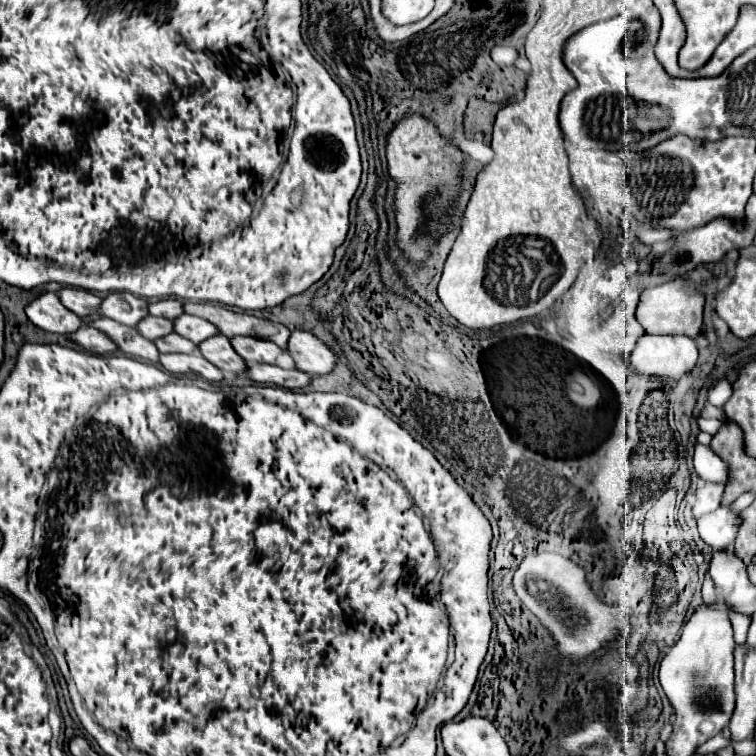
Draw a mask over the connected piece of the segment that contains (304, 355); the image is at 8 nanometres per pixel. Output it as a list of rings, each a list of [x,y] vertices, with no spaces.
[[[293,331],[289,337],[287,353],[293,357],[295,369],[311,375],[329,373],[337,361],[335,353],[309,331]]]

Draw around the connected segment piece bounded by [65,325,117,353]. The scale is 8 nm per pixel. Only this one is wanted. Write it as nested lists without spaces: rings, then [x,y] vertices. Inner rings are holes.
[[[87,325],[77,329],[77,333],[65,335],[65,337],[69,341],[73,341],[75,345],[83,347],[89,353],[115,353],[117,351],[113,341],[105,333],[101,333],[101,331],[93,329],[93,327],[87,327]]]

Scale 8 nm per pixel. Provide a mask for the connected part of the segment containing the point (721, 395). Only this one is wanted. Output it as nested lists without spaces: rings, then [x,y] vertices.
[[[726,379],[719,380],[709,390],[708,401],[717,407],[721,407],[733,392],[732,384]]]

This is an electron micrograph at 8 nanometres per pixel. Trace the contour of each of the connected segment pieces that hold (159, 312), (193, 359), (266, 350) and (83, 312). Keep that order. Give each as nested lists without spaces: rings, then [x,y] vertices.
[[[163,299],[163,301],[151,303],[149,305],[149,313],[157,315],[157,317],[169,317],[173,321],[183,313],[183,305],[177,299]]]
[[[189,353],[189,355],[161,355],[161,367],[167,371],[167,373],[173,373],[173,375],[197,375],[205,381],[221,381],[223,375],[221,371],[211,365],[209,361],[205,361],[201,355],[197,353]]]
[[[233,337],[231,345],[245,363],[273,363],[283,353],[275,343],[257,337]]]
[[[61,287],[59,299],[67,309],[71,309],[79,317],[89,317],[97,313],[99,303],[101,303],[99,295],[85,289],[77,289],[77,287]]]

